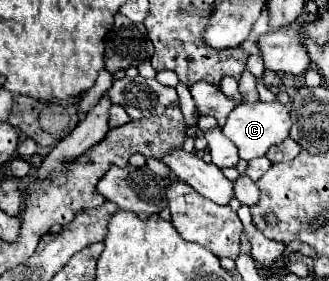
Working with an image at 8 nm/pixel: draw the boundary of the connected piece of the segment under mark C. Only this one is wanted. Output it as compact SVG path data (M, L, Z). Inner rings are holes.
M256 101L256 103L242 103L234 107L234 111L226 119L226 125L222 127L222 133L238 147L240 159L250 161L254 157L264 157L268 147L282 143L288 137L290 127L292 127L292 121L286 105L278 101L270 101L270 103Z

